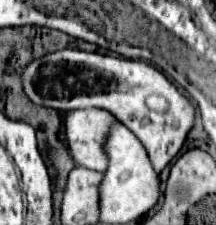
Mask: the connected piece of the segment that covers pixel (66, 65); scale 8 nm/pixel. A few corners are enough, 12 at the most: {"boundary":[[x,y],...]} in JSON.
{"boundary":[[60,50],[22,72],[60,112],[104,108],[162,172],[190,100],[142,60]]}

